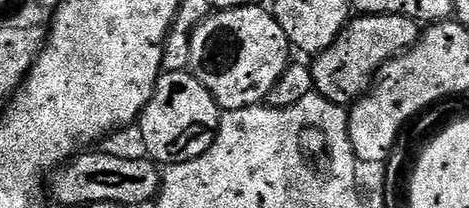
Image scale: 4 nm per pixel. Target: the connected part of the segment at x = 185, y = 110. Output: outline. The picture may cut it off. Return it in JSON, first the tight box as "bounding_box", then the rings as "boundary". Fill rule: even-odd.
{"bounding_box":[138,70,222,165],"boundary":[[[191,70],[164,71],[160,80],[156,83],[154,93],[141,113],[138,120],[140,127],[140,139],[144,142],[147,158],[160,165],[173,163],[185,163],[194,157],[202,157],[210,149],[210,145],[216,140],[216,132],[220,129],[220,117],[222,108],[214,101],[211,93],[192,76]]]}

